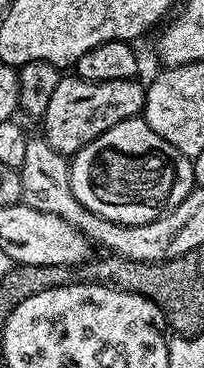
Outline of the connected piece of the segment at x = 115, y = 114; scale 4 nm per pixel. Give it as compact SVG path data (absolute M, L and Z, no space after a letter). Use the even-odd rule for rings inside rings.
M78 77L60 78L53 98L49 100L49 109L45 109L41 120L42 138L46 139L57 153L71 157L80 151L89 141L101 137L105 129L113 129L126 119L134 119L143 110L147 96L144 84L138 78L121 81L89 81Z

